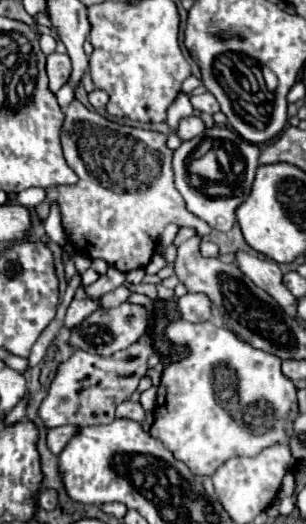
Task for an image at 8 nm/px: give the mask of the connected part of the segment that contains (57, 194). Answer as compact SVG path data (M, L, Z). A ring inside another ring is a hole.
M78 100L64 110L64 124L60 130L60 142L68 166L76 172L78 182L72 186L50 186L46 188L46 200L34 208L38 220L46 220L50 204L56 204L62 214L62 226L66 238L72 242L74 250L90 260L104 260L108 266L114 266L120 272L130 272L144 268L156 246L162 230L174 222L178 226L190 226L204 236L210 232L210 226L198 216L188 212L184 198L174 190L172 184L172 150L166 148L166 136L152 130L140 130L132 126L120 126L106 120L94 110L88 110Z

